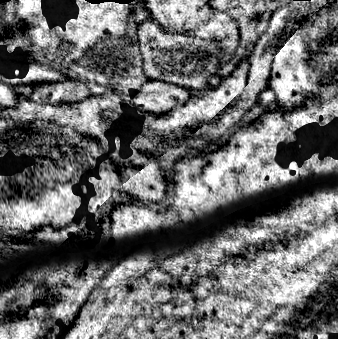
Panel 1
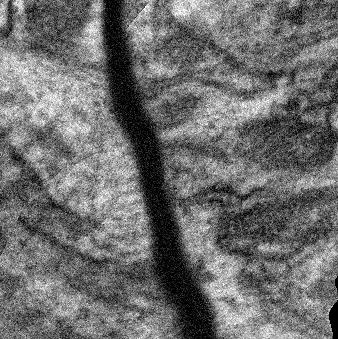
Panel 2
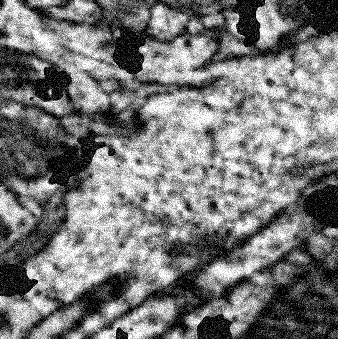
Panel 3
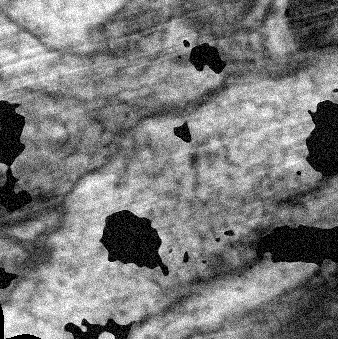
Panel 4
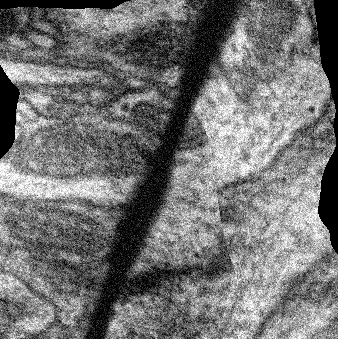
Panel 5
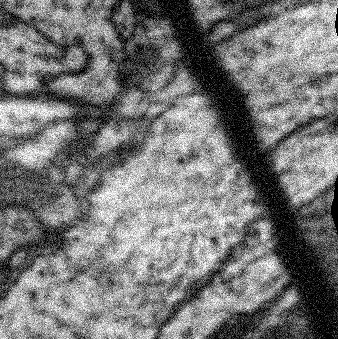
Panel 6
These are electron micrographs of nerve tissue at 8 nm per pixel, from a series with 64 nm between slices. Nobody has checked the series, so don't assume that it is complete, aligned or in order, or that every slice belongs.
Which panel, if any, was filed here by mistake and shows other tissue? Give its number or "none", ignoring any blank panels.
none

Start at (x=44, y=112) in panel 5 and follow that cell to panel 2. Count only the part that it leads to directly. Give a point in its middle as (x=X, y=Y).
(x=309, y=78)

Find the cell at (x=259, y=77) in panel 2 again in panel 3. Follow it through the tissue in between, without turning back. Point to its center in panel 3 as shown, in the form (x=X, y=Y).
(x=83, y=11)

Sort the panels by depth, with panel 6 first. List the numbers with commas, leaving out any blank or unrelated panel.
6, 4, 3, 2, 1, 5

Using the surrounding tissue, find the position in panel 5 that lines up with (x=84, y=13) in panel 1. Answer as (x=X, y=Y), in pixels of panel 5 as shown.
(x=133, y=5)

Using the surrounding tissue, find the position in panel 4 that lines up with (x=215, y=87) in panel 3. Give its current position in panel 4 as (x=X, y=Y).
(x=198, y=114)

